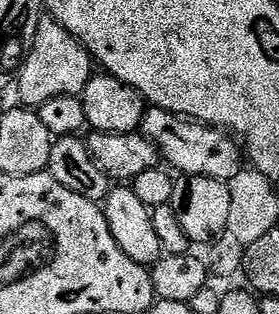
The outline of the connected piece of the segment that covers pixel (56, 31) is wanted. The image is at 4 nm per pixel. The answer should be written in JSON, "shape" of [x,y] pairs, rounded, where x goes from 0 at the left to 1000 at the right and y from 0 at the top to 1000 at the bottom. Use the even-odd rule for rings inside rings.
{"shape":[[[183,51],[147,54],[129,102],[115,111],[108,156],[65,213],[72,312],[86,322],[75,328],[100,344],[140,344],[165,331],[165,318],[194,318],[208,306],[297,303],[333,232],[337,188],[308,150],[276,121],[251,115],[251,102],[237,102],[208,64]]]}

